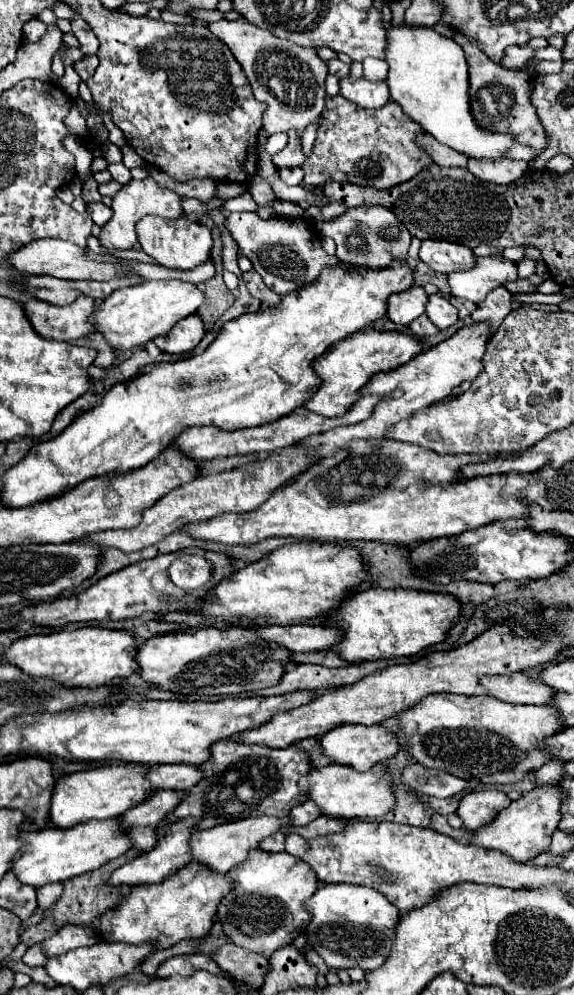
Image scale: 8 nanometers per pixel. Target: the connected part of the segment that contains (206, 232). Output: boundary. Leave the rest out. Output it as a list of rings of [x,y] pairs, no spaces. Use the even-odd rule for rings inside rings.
[[[145,216],[137,224],[137,236],[139,236],[141,250],[147,256],[151,256],[157,264],[161,264],[165,268],[175,268],[175,270],[193,270],[195,266],[207,262],[211,246],[213,246],[211,230],[199,222],[187,220],[185,216],[181,216],[173,222],[163,222],[157,216]]]

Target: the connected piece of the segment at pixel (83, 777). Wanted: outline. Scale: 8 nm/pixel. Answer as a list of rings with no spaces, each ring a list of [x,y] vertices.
[[[113,762],[85,772],[73,772],[57,778],[53,800],[51,800],[51,820],[57,828],[71,828],[87,820],[107,820],[125,814],[137,802],[145,802],[155,790],[147,780],[147,766]]]

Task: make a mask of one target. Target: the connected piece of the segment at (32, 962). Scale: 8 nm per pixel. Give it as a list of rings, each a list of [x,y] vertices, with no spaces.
[[[41,944],[30,947],[22,957],[23,962],[31,967],[43,967],[48,959]]]

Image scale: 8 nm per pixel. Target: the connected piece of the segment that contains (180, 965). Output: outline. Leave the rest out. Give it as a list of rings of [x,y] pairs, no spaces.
[[[191,954],[191,956],[175,956],[175,958],[169,958],[165,960],[157,972],[155,972],[155,978],[169,978],[169,976],[175,976],[175,974],[181,974],[181,976],[191,976],[199,970],[207,970],[207,972],[213,972],[213,974],[221,974],[225,978],[231,978],[229,974],[225,974],[209,956],[205,954]]]

